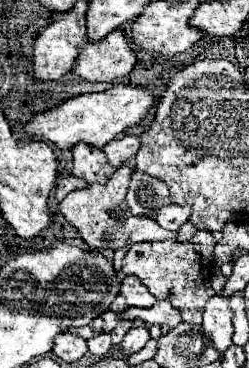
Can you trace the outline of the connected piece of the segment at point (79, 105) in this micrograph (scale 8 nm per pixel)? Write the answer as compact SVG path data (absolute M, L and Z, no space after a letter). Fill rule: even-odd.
M114 86L106 92L98 94L80 94L64 104L46 110L42 114L36 114L26 126L24 134L32 140L44 140L54 142L60 150L70 150L78 142L86 142L94 148L104 148L110 140L114 140L118 134L122 134L126 128L140 124L140 120L148 114L150 106L154 102L152 90L146 86Z

